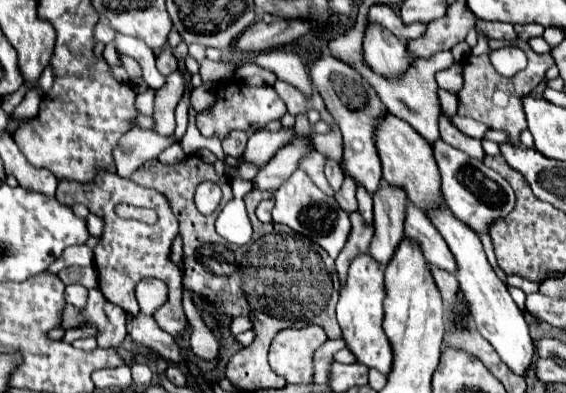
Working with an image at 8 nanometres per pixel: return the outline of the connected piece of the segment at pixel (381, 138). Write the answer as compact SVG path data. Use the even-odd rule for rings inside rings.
M385 113L381 119L377 119L377 127L373 129L373 143L379 151L379 159L383 165L383 179L391 185L399 185L407 191L409 201L419 209L437 207L441 203L441 179L437 173L437 163L433 159L431 145L421 139L409 123L403 119L397 119L391 113Z

